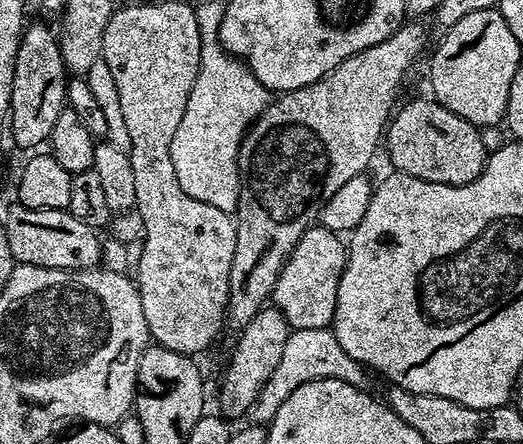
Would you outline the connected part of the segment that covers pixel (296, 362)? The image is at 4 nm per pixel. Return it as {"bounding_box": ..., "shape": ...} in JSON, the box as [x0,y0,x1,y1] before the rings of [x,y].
{"bounding_box":[249,328,371,424],"shape":[[[296,328],[289,334],[289,342],[285,342],[285,350],[281,353],[281,359],[273,370],[261,394],[255,399],[254,406],[249,413],[254,423],[267,424],[276,416],[277,410],[284,404],[285,398],[299,389],[305,382],[317,380],[339,380],[350,388],[368,391],[371,382],[370,373],[355,359],[345,354],[341,342],[337,342],[334,331],[331,328],[318,328],[317,330],[301,330]]]}

